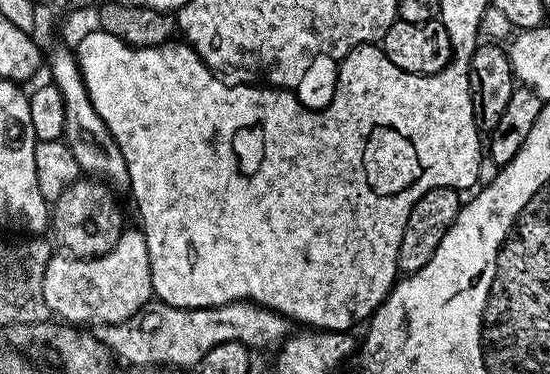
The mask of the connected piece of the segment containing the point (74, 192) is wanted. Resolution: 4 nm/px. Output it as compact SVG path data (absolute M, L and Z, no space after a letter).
M80 179L73 182L69 187L65 187L65 191L61 191L61 195L53 202L49 209L49 229L50 232L55 232L54 240L57 242L59 240L60 250L66 251L72 257L99 257L103 253L107 253L110 249L115 246L119 236L123 234L125 228L125 222L123 222L123 209L119 206L119 201L114 197L116 194L113 192L112 186L98 180L98 179Z

